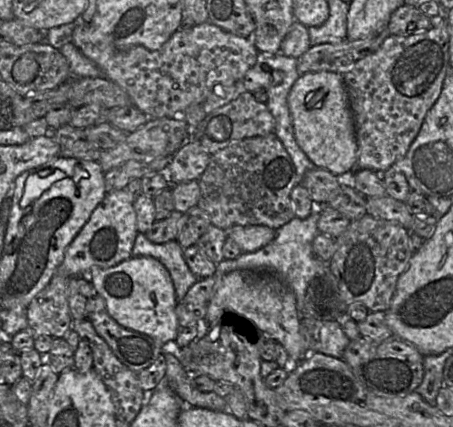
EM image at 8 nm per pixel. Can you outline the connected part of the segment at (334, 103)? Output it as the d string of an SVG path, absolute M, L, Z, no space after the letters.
M328 71L304 73L294 82L287 101L292 117L295 139L314 166L328 170L340 179L352 175L352 172L357 167L358 143L354 117L348 102L348 93L343 75Z

